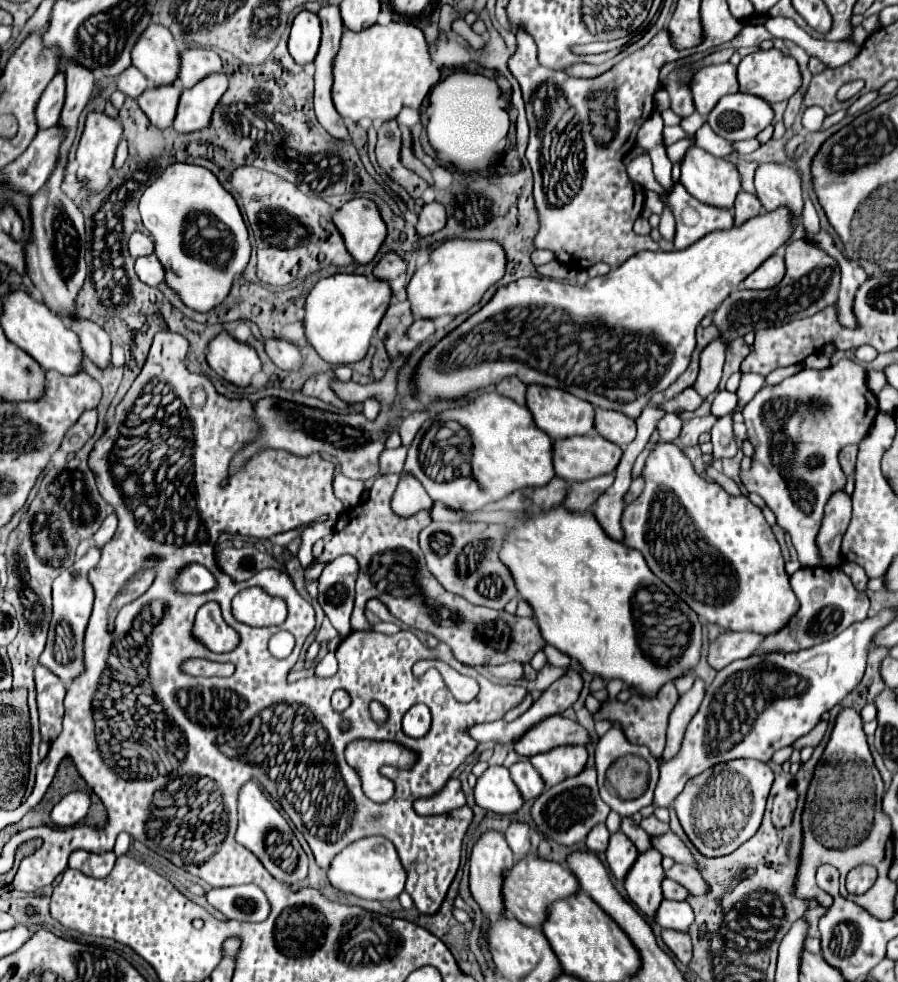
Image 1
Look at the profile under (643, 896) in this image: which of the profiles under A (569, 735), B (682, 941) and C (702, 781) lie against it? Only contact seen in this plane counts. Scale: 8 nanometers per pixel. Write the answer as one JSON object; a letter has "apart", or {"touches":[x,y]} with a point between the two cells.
{"A":"apart","B":"apart","C":"apart"}

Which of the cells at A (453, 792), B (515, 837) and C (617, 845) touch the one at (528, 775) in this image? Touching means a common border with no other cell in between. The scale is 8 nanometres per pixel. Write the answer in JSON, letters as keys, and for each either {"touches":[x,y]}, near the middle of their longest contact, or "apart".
{"A":"apart","B":"apart","C":"apart"}

